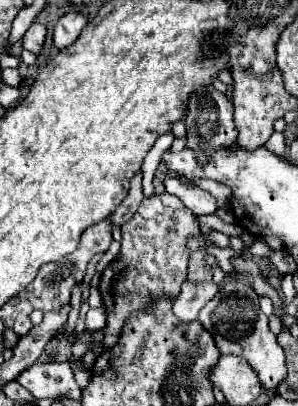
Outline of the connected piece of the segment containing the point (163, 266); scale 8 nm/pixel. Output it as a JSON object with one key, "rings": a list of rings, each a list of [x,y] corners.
{"rings":[[[163,193],[143,199],[137,213],[121,227],[121,231],[121,253],[105,267],[99,283],[99,291],[103,295],[103,305],[107,311],[107,327],[103,329],[105,349],[111,349],[119,341],[125,321],[129,321],[133,313],[151,309],[161,297],[177,297],[181,283],[187,279],[189,251],[185,243],[187,237],[199,235],[199,223],[177,197]]]}

